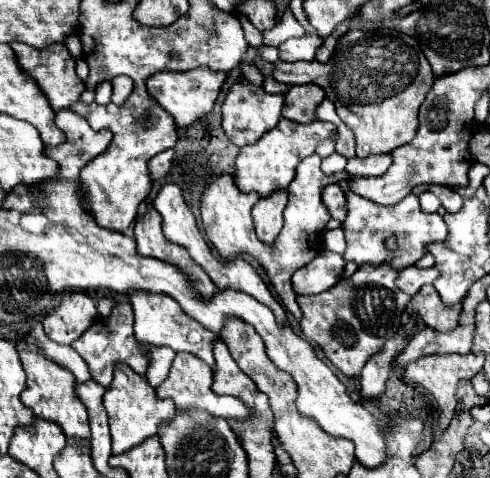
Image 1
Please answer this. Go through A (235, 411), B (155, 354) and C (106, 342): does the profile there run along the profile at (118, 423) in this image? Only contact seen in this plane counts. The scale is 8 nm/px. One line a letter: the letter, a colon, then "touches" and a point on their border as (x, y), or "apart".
A: touches (165, 397)
B: touches (148, 382)
C: touches (129, 368)

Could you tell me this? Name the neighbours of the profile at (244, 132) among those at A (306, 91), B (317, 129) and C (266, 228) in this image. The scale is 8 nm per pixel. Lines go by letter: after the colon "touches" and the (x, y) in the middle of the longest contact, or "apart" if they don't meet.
A: touches (283, 105)
B: touches (263, 135)
C: apart

